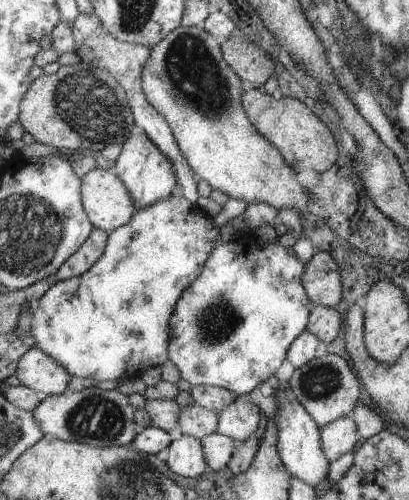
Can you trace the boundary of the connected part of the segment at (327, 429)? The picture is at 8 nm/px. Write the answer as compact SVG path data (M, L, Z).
M353 415L339 418L337 421L320 428L323 451L334 462L357 447L361 441L358 422Z

